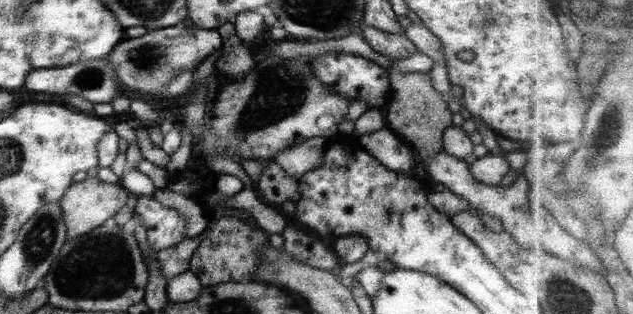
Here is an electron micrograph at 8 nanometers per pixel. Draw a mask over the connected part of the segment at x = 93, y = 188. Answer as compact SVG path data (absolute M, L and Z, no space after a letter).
M97 176L87 177L80 182L73 182L71 187L63 194L59 200L63 210L65 220L65 229L67 238L83 235L100 225L126 206L128 191L119 183L112 184L99 180Z

